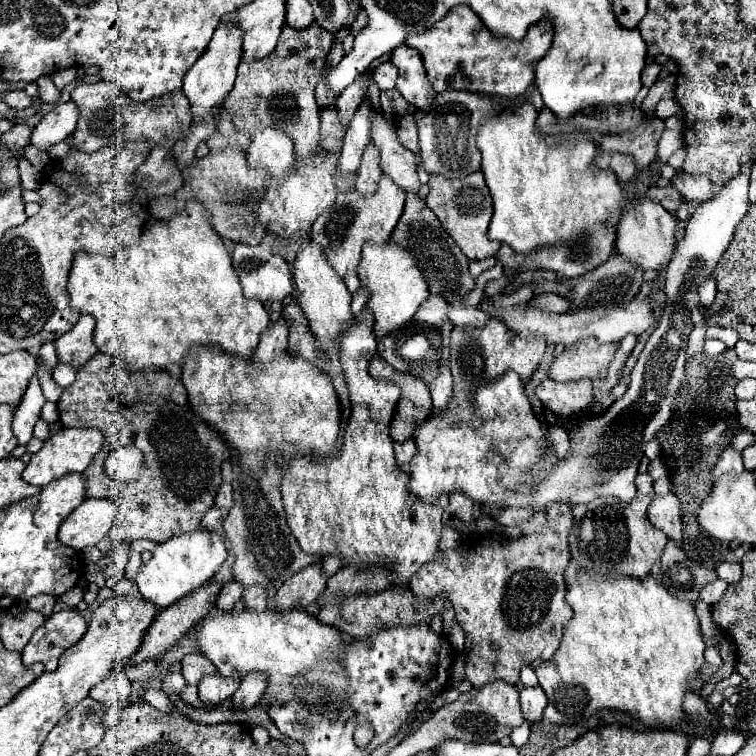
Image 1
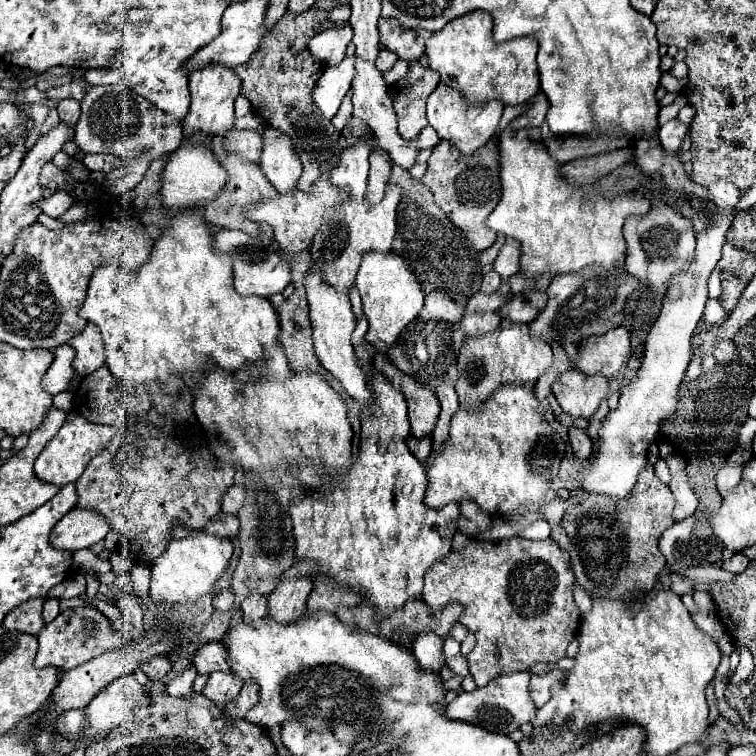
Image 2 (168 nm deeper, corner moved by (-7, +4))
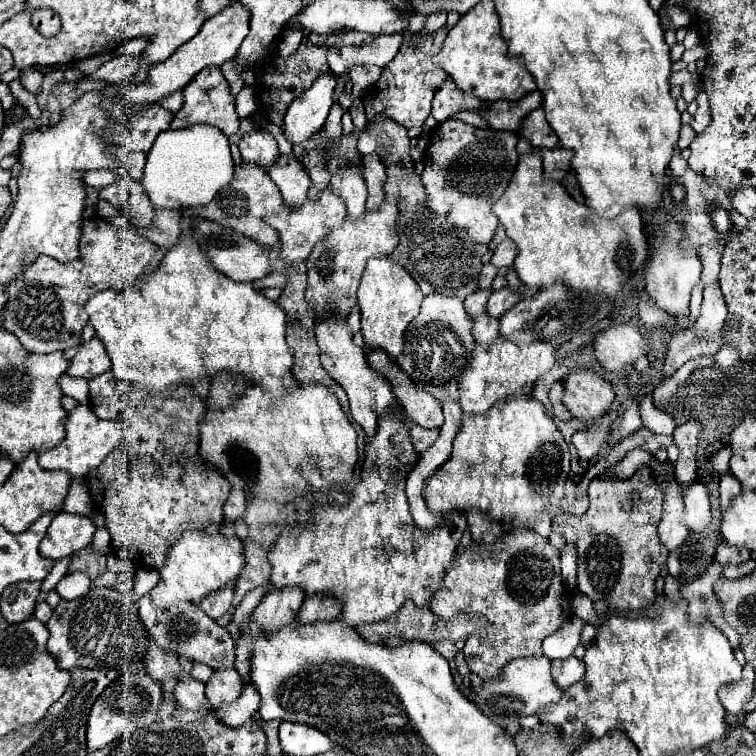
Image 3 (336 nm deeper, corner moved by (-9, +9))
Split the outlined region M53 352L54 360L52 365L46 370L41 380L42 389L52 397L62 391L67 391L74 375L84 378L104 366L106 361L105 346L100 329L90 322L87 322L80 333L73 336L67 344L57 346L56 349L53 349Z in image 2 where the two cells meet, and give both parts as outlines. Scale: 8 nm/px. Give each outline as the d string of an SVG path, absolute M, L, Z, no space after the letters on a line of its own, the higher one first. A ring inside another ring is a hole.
M87 322L67 344L76 352L72 361L75 375L84 378L105 365L105 346L98 326Z
M62 344L53 349L54 360L41 380L42 389L52 397L69 389L69 383L75 375L72 361L76 357L74 348L69 344Z

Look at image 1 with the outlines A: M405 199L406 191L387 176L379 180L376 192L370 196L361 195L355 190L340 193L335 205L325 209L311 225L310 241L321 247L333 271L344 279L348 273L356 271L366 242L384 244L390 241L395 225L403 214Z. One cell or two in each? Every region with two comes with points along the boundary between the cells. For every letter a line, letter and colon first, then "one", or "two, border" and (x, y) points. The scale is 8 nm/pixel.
A: one

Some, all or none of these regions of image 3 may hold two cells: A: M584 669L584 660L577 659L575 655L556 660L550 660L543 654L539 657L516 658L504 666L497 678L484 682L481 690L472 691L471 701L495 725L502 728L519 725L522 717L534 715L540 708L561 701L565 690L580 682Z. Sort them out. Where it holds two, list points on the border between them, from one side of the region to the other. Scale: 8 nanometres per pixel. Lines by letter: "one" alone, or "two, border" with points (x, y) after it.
A: two, border (552, 660), (550, 664), (552, 677), (564, 690)

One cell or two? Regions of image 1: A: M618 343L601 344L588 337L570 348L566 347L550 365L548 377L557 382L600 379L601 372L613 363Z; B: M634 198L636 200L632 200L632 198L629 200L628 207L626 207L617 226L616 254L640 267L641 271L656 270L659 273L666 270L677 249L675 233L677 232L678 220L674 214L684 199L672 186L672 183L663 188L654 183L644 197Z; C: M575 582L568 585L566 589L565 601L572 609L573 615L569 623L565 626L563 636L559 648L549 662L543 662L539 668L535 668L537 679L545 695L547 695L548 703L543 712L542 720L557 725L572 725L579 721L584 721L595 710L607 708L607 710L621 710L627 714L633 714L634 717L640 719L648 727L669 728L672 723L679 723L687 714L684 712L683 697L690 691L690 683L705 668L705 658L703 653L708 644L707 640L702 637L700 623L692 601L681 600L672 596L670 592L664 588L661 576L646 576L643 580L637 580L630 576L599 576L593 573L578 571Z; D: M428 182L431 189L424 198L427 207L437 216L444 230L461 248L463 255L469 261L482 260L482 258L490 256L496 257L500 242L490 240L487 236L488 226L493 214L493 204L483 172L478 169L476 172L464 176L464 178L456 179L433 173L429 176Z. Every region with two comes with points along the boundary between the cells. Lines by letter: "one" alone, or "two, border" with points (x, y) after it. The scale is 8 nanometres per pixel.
A: one
B: two, border (645, 196), (657, 201), (674, 213)
C: one
D: one

